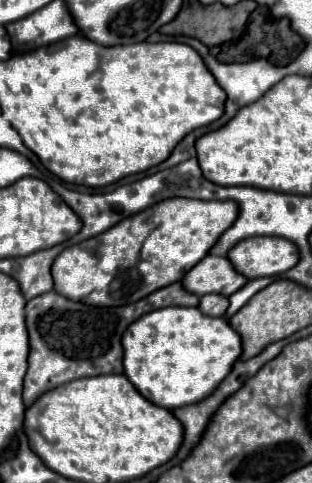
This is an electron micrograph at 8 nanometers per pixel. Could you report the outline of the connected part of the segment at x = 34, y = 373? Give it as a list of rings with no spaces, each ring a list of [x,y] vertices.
[[[173,283],[147,295],[137,303],[123,307],[91,307],[85,303],[71,301],[55,291],[31,299],[25,305],[27,331],[29,331],[29,367],[23,379],[25,407],[29,407],[39,395],[43,395],[43,391],[69,383],[73,379],[123,373],[121,335],[127,329],[127,325],[149,311],[169,305],[197,307],[199,297],[185,291],[181,283]]]

